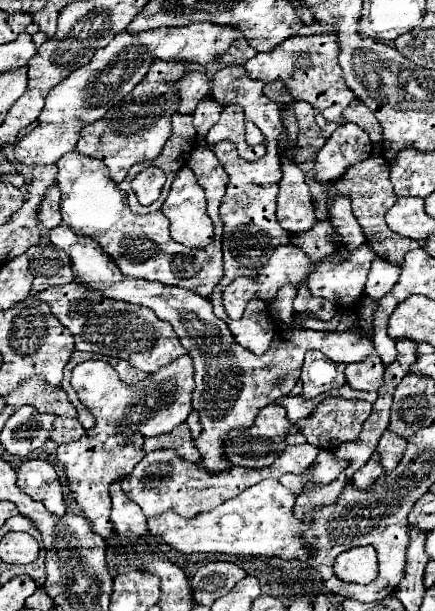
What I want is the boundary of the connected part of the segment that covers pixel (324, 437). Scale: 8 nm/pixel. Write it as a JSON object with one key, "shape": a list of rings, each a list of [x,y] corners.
{"shape":[[[325,398],[309,418],[299,422],[299,426],[309,444],[323,450],[335,450],[335,446],[359,438],[371,408],[373,406],[365,400]]]}

